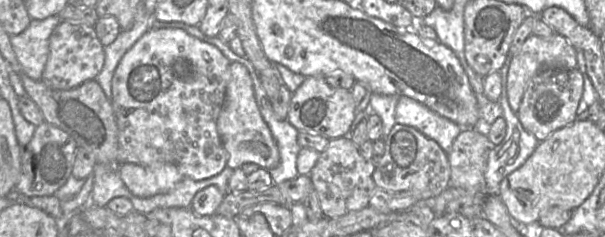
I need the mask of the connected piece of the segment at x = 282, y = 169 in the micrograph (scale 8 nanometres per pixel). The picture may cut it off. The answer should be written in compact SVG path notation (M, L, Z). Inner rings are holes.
M154 17L151 18L151 27L152 28L176 28L176 29L182 29L185 32L187 32L188 34L190 34L191 36L207 42L213 46L215 46L216 48L218 48L221 53L230 61L230 62L238 62L240 64L242 64L244 67L246 67L246 69L249 72L249 75L251 77L252 83L253 83L253 87L254 87L254 94L255 94L255 98L256 98L256 102L258 104L260 113L264 119L264 121L266 122L266 124L268 125L272 136L277 144L279 153L280 153L280 163L276 168L273 168L271 170L269 170L269 173L272 177L273 183L276 185L279 185L281 183L283 183L284 181L287 180L292 180L294 178L296 178L297 176L299 176L299 173L297 171L297 157L298 154L301 150L301 146L298 143L298 131L287 121L287 120L282 120L280 119L273 107L272 104L266 94L266 91L255 71L255 68L253 67L252 63L247 59L247 58L242 58L241 56L236 55L234 52L231 51L231 49L222 42L222 40L219 37L209 37L206 36L205 34L203 34L200 29L198 28L198 26L191 26L182 22L162 22L162 21L158 21L156 20Z

